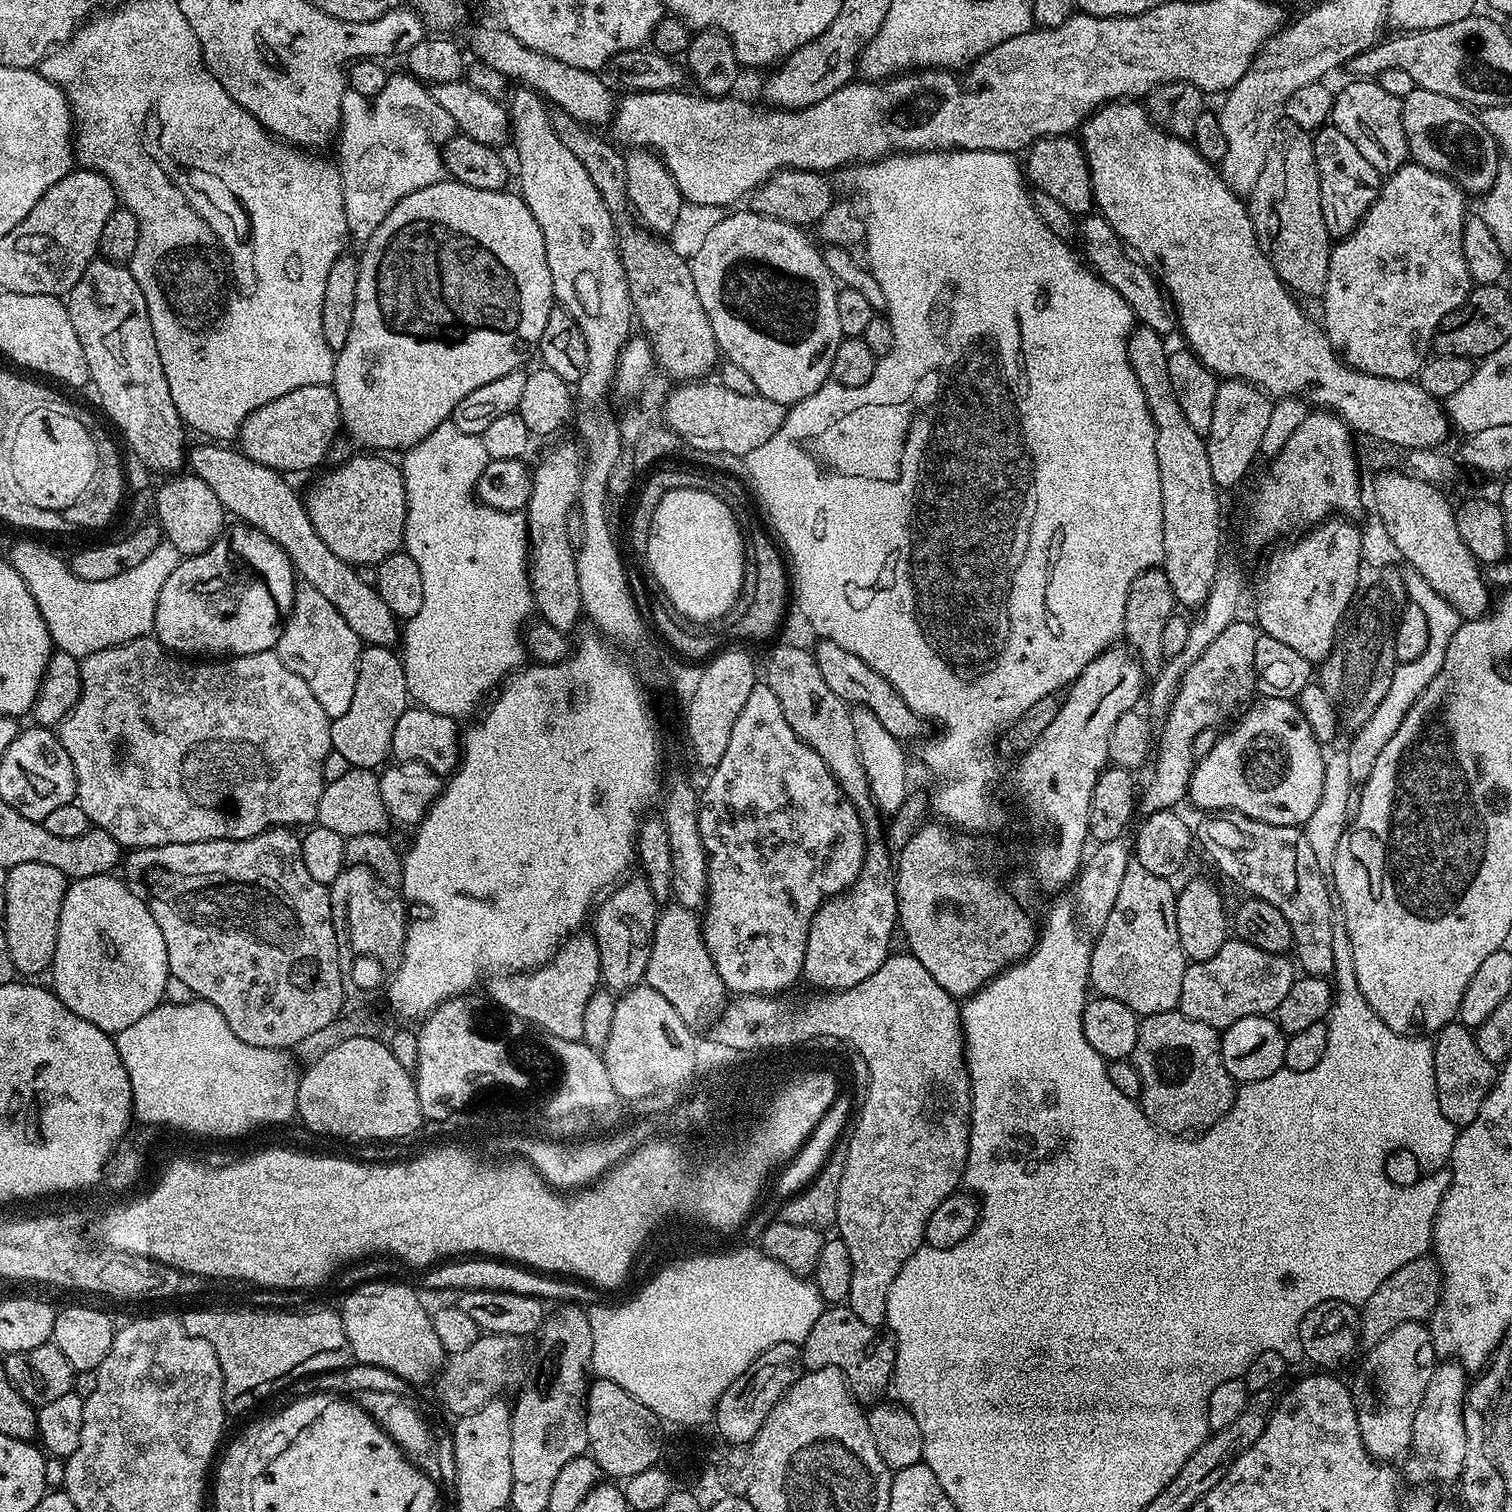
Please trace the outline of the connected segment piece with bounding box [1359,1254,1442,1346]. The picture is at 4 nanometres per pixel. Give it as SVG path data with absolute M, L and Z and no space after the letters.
M1425 1254L1414 1258L1414 1262L1406 1262L1406 1266L1398 1266L1374 1294L1359 1309L1360 1344L1371 1346L1382 1342L1390 1330L1402 1326L1406 1322L1415 1324L1427 1321L1440 1301L1440 1266L1431 1255Z

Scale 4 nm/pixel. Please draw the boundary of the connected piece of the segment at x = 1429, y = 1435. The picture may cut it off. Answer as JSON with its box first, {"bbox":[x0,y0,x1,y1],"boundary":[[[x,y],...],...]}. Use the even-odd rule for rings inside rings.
{"bbox":[1407,1362,1470,1486],"boundary":[[[1455,1362],[1437,1363],[1436,1369],[1430,1374],[1430,1383],[1422,1394],[1418,1414],[1414,1414],[1414,1434],[1410,1455],[1407,1457],[1407,1479],[1413,1485],[1420,1486],[1420,1478],[1424,1476],[1442,1478],[1446,1474],[1452,1474],[1453,1482],[1459,1481],[1462,1462],[1466,1456],[1464,1397],[1469,1383],[1470,1378],[1464,1367]]]}

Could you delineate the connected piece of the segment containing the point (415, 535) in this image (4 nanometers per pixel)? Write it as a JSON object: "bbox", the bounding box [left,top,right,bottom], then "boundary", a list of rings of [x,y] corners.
{"bbox":[402,422,534,718],"boundary":[[[450,422],[440,424],[403,456],[406,526],[402,548],[418,562],[422,574],[422,610],[407,621],[408,629],[402,632],[406,686],[409,697],[419,707],[461,718],[479,709],[480,699],[525,663],[522,629],[534,612],[532,583],[528,581],[528,518],[524,512],[494,510],[476,499],[476,483],[489,461],[486,446],[478,436],[462,434]]]}

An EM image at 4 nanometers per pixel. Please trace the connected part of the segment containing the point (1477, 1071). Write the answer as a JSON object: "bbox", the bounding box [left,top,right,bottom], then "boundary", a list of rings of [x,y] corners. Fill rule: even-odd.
{"bbox":[1432,1022,1497,1126],"boundary":[[[1459,1022],[1450,1023],[1435,1033],[1432,1049],[1436,1093],[1442,1114],[1452,1126],[1463,1126],[1474,1122],[1486,1094],[1496,1080],[1497,1065],[1491,1064],[1484,1057],[1482,1050],[1478,1050],[1475,1035]]]}

